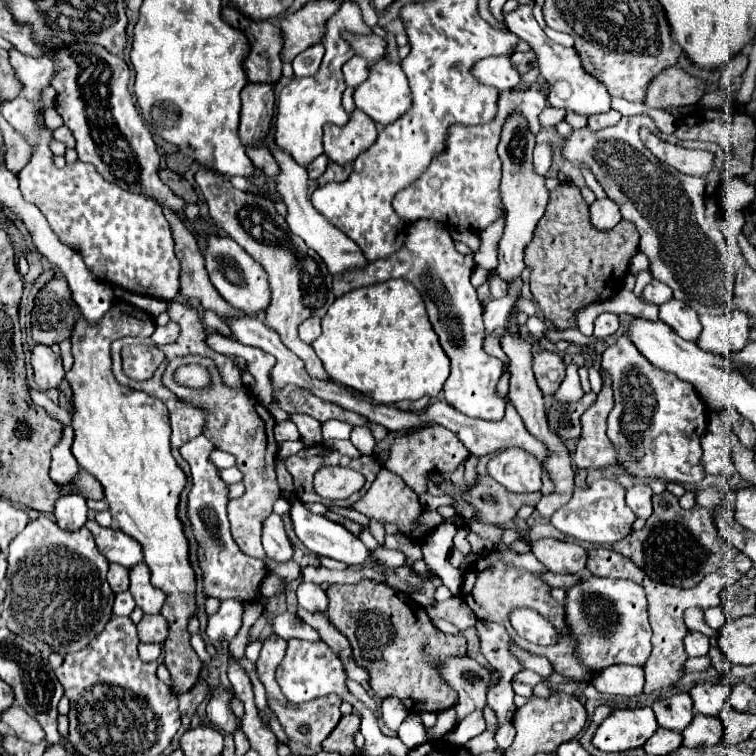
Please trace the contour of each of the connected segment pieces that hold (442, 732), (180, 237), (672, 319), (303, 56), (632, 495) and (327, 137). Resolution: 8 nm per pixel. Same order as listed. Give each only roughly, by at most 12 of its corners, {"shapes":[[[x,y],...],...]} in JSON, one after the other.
{"shapes":[[[454,708],[438,712],[430,738],[444,738],[456,726]],[[164,208],[180,260],[180,294],[222,316],[244,316],[210,284],[186,224]],[[674,298],[658,316],[684,340],[702,330],[694,308]],[[322,44],[292,60],[296,76],[314,76],[324,56]],[[646,484],[626,490],[626,504],[638,518],[652,514],[652,490]],[[362,110],[324,126],[324,154],[350,164],[376,140]]]}

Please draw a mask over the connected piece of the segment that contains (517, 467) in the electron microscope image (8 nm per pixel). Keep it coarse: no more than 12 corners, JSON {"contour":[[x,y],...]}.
{"contour":[[522,448],[488,460],[488,474],[510,492],[538,492],[542,464]]}

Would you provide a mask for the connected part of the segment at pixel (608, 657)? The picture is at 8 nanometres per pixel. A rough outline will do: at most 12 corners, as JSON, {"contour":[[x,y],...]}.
{"contour":[[584,574],[566,590],[588,670],[646,664],[642,586]]}

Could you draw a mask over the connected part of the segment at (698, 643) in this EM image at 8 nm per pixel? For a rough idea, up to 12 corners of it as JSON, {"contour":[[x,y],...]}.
{"contour":[[688,631],[683,642],[689,657],[708,654],[709,638]]}

